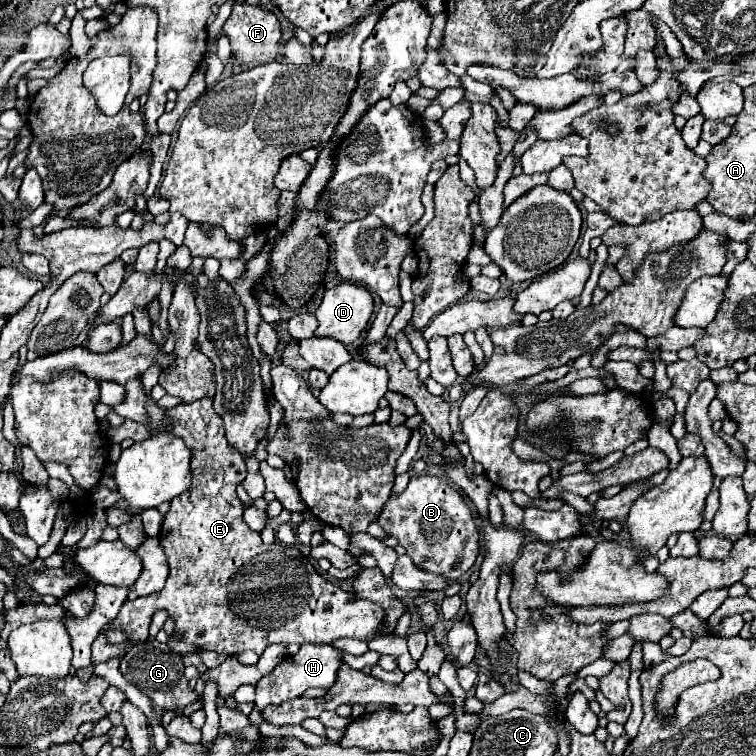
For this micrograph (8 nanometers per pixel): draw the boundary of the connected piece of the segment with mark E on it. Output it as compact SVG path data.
M147 394L145 410L149 416L147 428L151 436L157 436L161 432L175 434L191 450L193 480L187 492L171 500L171 508L163 516L159 542L169 562L169 578L165 582L165 588L157 594L127 600L121 606L121 612L107 626L107 630L121 630L123 634L127 634L127 640L111 644L107 640L107 630L99 632L99 636L93 642L93 664L107 662L115 656L121 656L129 646L145 643L149 636L151 616L155 610L161 608L167 610L169 616L175 620L175 634L181 634L181 638L187 644L193 644L199 650L213 650L225 656L237 656L247 650L253 650L261 656L269 644L275 643L301 646L305 643L335 642L339 638L371 640L383 632L383 606L367 598L357 598L353 592L345 592L327 578L323 578L309 562L309 558L301 554L299 546L259 544L259 534L243 522L243 506L235 494L235 486L247 476L245 462L235 448L229 448L225 428L221 426L221 418L213 410L213 402L209 398L201 398L193 404L177 404L175 408L159 408L157 402Z

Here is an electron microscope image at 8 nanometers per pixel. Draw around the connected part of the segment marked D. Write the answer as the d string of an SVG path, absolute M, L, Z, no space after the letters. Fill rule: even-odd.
M343 282L335 288L325 290L319 308L315 310L315 318L319 320L319 328L315 330L315 336L327 336L327 338L335 338L343 344L353 344L361 338L361 332L367 328L367 322L373 314L373 298L369 294L367 288L357 286L357 284L349 284Z

